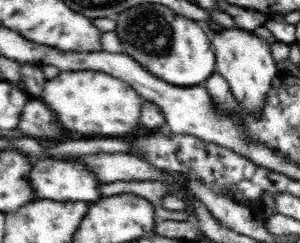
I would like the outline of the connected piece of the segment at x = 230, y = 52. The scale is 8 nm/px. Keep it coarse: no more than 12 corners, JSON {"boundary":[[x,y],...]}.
{"boundary":[[238,27],[216,31],[215,71],[260,117],[279,73],[271,44]]}

